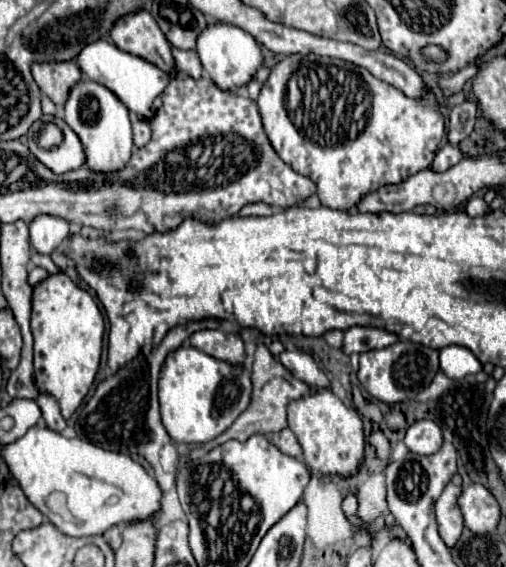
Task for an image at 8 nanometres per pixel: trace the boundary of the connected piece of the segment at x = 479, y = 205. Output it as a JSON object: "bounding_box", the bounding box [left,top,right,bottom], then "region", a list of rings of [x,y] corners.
{"bounding_box":[466,196,490,216],"region":[[[472,196],[466,202],[466,214],[468,216],[482,216],[482,214],[488,214],[488,212],[490,212],[490,206],[480,196]]]}

